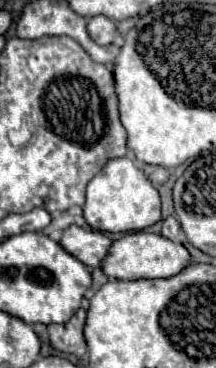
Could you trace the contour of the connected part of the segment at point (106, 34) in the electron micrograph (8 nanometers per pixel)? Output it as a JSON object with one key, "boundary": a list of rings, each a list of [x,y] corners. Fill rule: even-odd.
{"boundary":[[[94,16],[88,20],[88,32],[96,44],[108,46],[116,38],[116,22],[106,16]]]}

